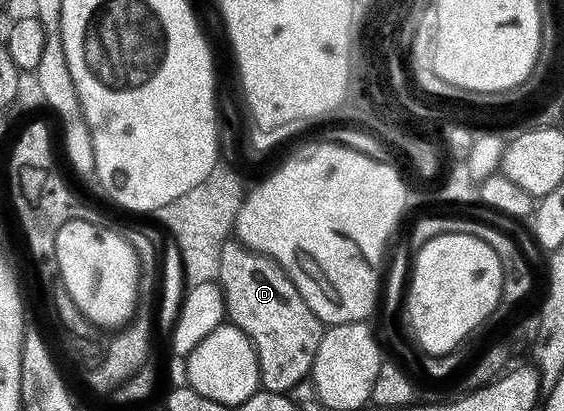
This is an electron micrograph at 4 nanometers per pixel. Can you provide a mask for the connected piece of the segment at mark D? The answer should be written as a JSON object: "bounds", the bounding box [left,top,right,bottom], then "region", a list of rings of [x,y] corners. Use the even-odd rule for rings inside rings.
{"bounds":[217,240,325,393],"region":[[[228,240],[221,248],[217,283],[223,292],[224,311],[228,321],[250,338],[258,354],[260,387],[271,393],[290,393],[302,379],[310,375],[316,358],[317,346],[325,325],[301,298],[292,280],[281,270],[275,260],[244,247],[237,240]]]}

